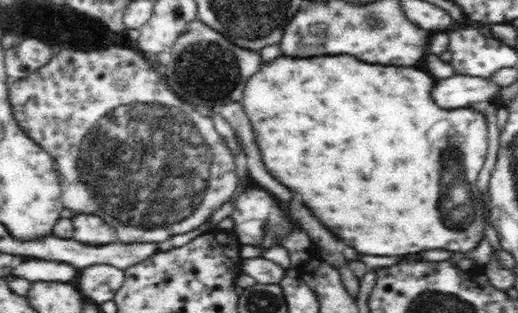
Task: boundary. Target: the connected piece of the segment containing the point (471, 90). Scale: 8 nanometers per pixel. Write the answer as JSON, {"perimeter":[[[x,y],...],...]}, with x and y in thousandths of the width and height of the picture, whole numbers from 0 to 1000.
{"perimeter":[[[880,236],[859,256],[840,256],[836,313],[849,342],[880,348],[907,342],[915,329],[958,335],[965,294],[967,278],[948,249]]]}

